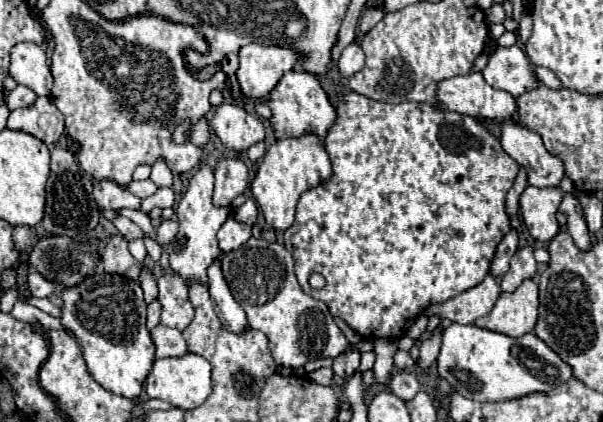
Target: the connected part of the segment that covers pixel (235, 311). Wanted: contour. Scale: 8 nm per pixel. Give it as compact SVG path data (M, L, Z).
M215 260L209 266L207 276L209 276L207 280L209 294L211 294L211 300L221 324L231 332L243 332L247 328L247 318L245 318L243 308L231 296L231 290L221 272L221 260Z

